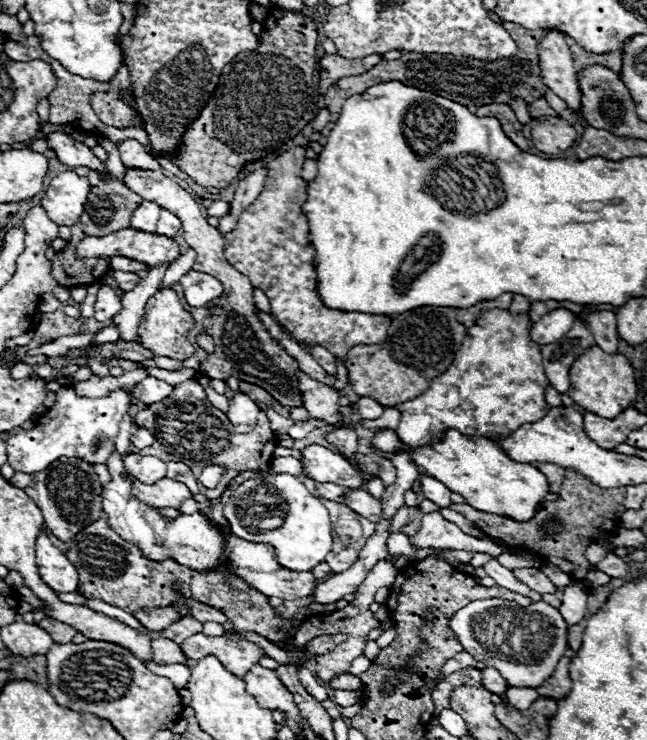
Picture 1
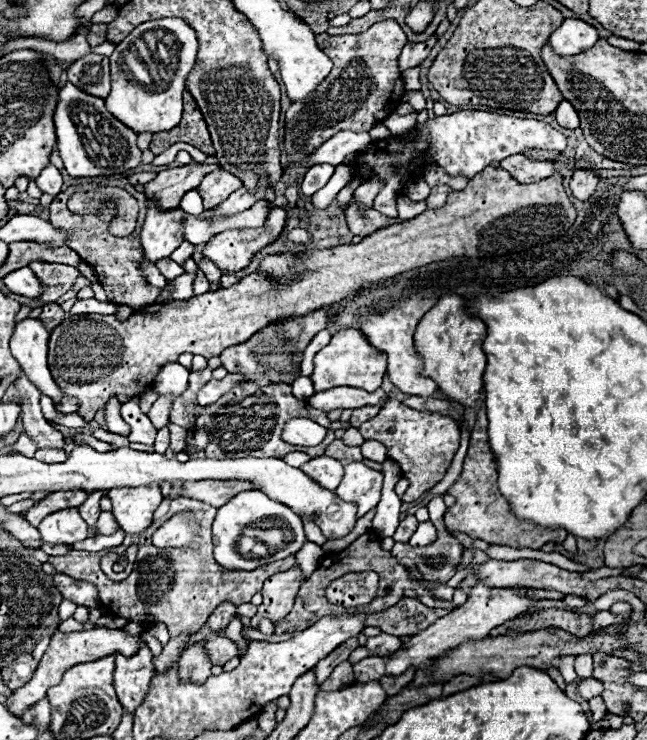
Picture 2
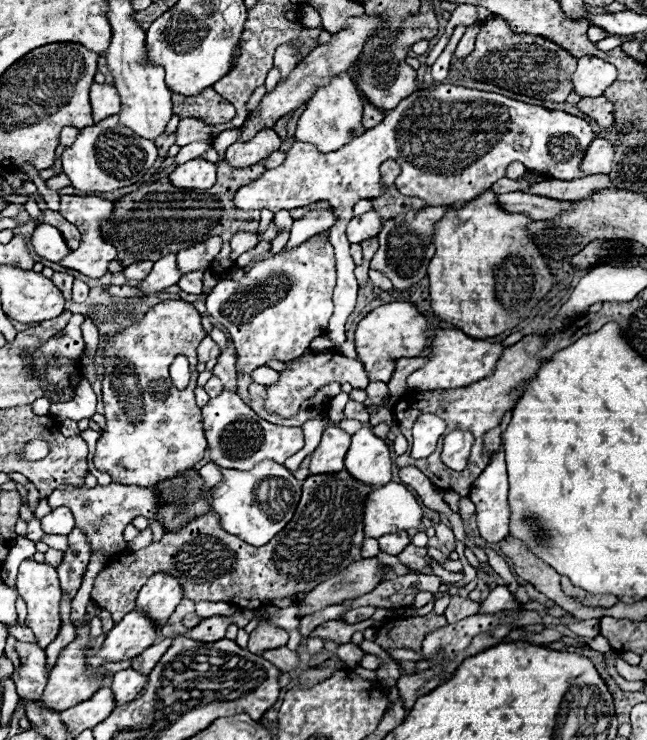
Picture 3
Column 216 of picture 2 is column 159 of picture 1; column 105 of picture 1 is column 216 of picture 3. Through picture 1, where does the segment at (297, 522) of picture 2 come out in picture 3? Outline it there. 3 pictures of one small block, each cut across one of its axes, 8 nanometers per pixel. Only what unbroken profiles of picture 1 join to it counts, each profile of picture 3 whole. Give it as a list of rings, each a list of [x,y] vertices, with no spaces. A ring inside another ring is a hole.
[[[260,462],[260,466],[246,472],[222,468],[222,474],[224,480],[214,486],[214,512],[220,516],[222,528],[252,546],[264,546],[294,516],[300,482],[276,462]]]

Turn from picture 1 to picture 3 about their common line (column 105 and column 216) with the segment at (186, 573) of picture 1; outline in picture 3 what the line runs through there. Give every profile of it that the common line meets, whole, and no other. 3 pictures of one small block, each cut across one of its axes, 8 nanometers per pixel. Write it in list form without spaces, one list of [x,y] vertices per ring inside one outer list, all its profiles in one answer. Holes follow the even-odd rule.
[[[346,470],[334,474],[314,474],[302,482],[302,500],[294,512],[294,518],[286,524],[286,528],[276,534],[266,546],[250,546],[244,540],[222,530],[216,514],[206,514],[202,518],[194,518],[186,528],[174,534],[166,534],[160,542],[154,542],[138,552],[124,550],[112,560],[108,560],[106,568],[96,576],[92,598],[100,608],[112,612],[114,622],[120,622],[124,614],[136,608],[138,590],[146,584],[150,574],[156,570],[166,570],[180,578],[184,588],[184,598],[192,600],[210,600],[210,602],[228,602],[244,610],[256,610],[260,606],[292,606],[306,590],[312,590],[322,582],[322,578],[330,578],[330,574],[338,574],[350,566],[350,562],[362,560],[362,540],[364,540],[364,504],[368,494],[374,492],[374,486],[368,486],[356,480]]]

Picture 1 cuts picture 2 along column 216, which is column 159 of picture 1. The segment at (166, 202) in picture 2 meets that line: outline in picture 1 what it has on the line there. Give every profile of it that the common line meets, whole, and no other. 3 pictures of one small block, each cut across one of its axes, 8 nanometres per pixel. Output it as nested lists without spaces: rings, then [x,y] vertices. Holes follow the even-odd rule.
[[[128,138],[128,140],[124,140],[124,142],[120,144],[120,158],[122,158],[122,162],[124,162],[126,166],[130,166],[130,168],[160,170],[160,164],[146,152],[146,148],[144,148],[140,142],[136,142],[136,140],[132,140],[132,138]]]

